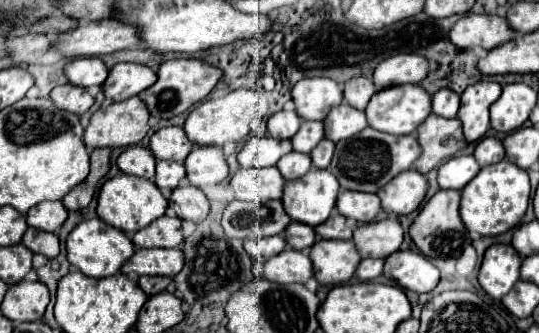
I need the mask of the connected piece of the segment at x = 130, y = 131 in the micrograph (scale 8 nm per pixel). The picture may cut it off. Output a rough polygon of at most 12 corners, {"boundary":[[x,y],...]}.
{"boundary":[[139,97],[101,107],[83,141],[95,147],[137,145],[149,131]]}

